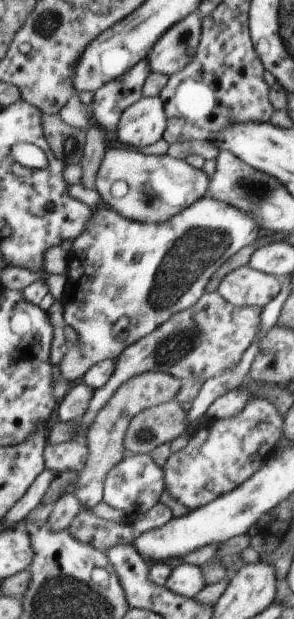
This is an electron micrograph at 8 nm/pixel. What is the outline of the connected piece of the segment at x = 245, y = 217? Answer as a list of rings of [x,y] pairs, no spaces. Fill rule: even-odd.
[[[208,194],[165,223],[128,221],[115,209],[104,204],[96,206],[87,227],[68,252],[67,288],[58,305],[64,310],[66,325],[73,327],[79,335],[79,343],[69,344],[67,353],[60,360],[61,379],[71,385],[78,383],[91,367],[106,359],[117,359],[127,346],[155,331],[174,313],[195,305],[223,262],[243,247],[258,242],[261,233],[262,228],[255,223],[251,213]]]

